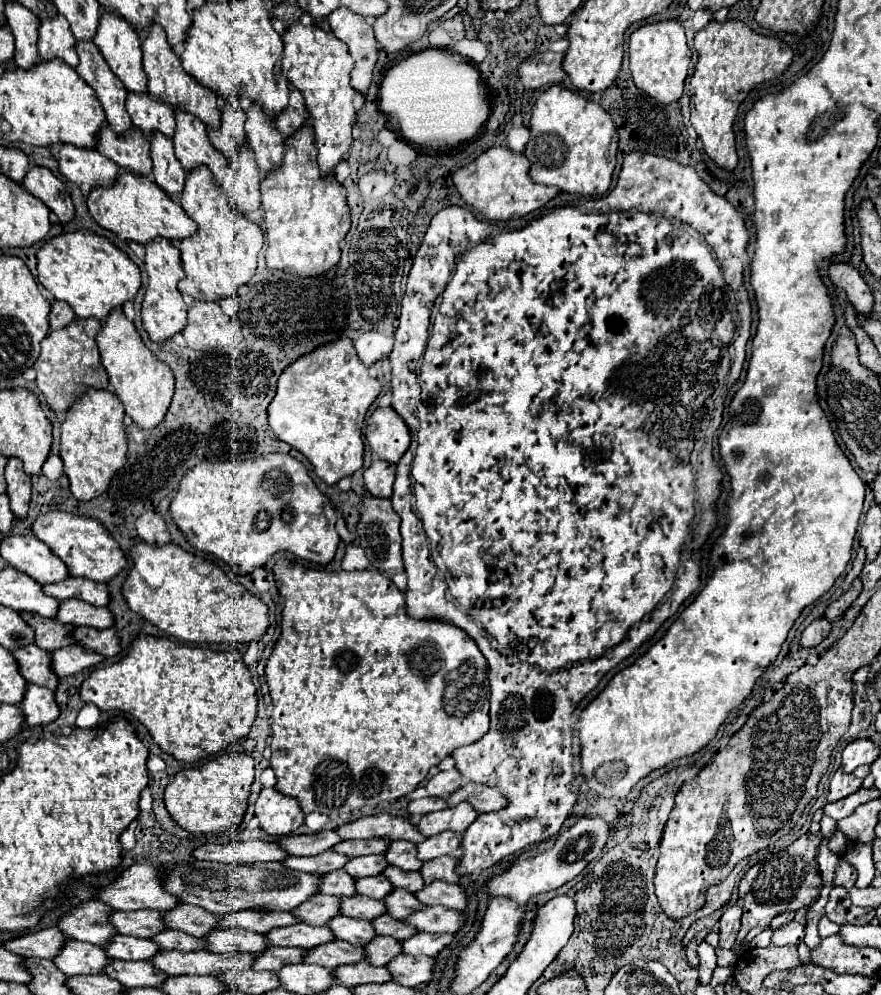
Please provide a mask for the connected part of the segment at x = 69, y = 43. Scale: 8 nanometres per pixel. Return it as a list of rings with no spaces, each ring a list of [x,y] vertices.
[[[43,14],[39,18],[39,54],[41,58],[61,58],[71,68],[77,66],[79,58],[75,52],[75,36],[71,34],[67,20],[57,14],[55,18]]]

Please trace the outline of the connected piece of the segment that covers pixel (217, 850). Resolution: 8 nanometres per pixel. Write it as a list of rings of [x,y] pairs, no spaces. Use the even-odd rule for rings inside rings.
[[[249,840],[249,842],[229,842],[229,844],[203,844],[193,850],[195,860],[213,860],[223,864],[251,864],[251,862],[281,862],[287,852],[275,842]]]

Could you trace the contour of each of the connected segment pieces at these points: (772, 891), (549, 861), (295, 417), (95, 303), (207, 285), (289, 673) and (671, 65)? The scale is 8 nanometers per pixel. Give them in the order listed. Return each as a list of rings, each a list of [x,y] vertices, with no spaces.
[[[805,834],[797,838],[793,844],[789,844],[787,848],[783,848],[781,852],[771,854],[769,858],[757,862],[743,874],[739,882],[739,898],[743,904],[743,920],[741,920],[743,924],[741,924],[741,930],[737,934],[737,942],[733,948],[737,956],[739,956],[739,944],[745,940],[751,928],[755,926],[769,928],[769,922],[773,916],[787,910],[799,910],[815,902],[823,886],[819,868],[815,862],[815,846],[819,846],[821,838],[823,838],[821,834]]]
[[[581,818],[577,824],[573,824],[569,830],[561,832],[557,838],[551,838],[547,842],[541,842],[537,848],[517,856],[507,870],[501,874],[495,874],[487,880],[487,896],[493,898],[507,898],[517,902],[519,906],[527,904],[529,898],[557,890],[565,882],[573,880],[577,874],[583,872],[583,868],[603,850],[605,842],[609,838],[609,826],[607,822],[599,818]]]
[[[337,338],[327,346],[315,348],[311,354],[299,356],[281,372],[275,398],[267,408],[269,426],[279,440],[305,454],[323,482],[337,484],[363,466],[361,428],[365,412],[379,392],[379,380],[359,360],[353,342]]]
[[[65,232],[47,240],[37,252],[37,278],[57,298],[71,304],[77,318],[103,320],[113,308],[133,300],[141,286],[135,262],[109,238],[91,232]]]
[[[195,170],[195,174],[187,174],[179,202],[183,210],[189,214],[189,218],[193,218],[197,224],[197,232],[191,238],[183,238],[183,242],[179,244],[183,272],[185,272],[185,278],[179,282],[179,290],[184,302],[189,307],[193,300],[219,300],[225,296],[237,296],[239,286],[247,284],[255,274],[257,254],[263,246],[263,228],[251,222],[249,216],[239,214],[229,206],[223,188],[211,182],[211,174],[207,174],[207,170]]]
[[[289,558],[277,560],[273,566],[275,582],[279,594],[283,596],[283,622],[281,622],[281,636],[271,652],[271,658],[265,664],[267,684],[273,698],[273,714],[271,714],[271,768],[275,770],[277,784],[275,788],[281,794],[299,798],[301,810],[307,812],[323,812],[331,814],[351,814],[363,806],[375,806],[379,802],[391,802],[395,798],[411,794],[417,784],[427,776],[427,772],[437,766],[445,756],[449,756],[455,748],[473,744],[475,740],[483,738],[489,730],[489,696],[487,696],[487,674],[489,666],[477,648],[475,640],[451,622],[443,622],[437,618],[423,618],[415,620],[405,612],[405,598],[403,592],[391,582],[391,578],[383,572],[373,570],[353,570],[353,572],[327,572],[305,568],[299,562]]]
[[[679,20],[643,24],[629,38],[629,68],[635,86],[663,104],[671,104],[681,98],[683,82],[689,74],[689,62],[691,50],[685,40],[685,28]]]

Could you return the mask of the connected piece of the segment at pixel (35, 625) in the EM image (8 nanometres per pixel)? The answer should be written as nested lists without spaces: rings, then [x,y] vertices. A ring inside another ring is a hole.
[[[35,614],[29,620],[29,626],[35,630],[35,646],[39,646],[47,652],[53,652],[57,648],[63,648],[63,646],[69,646],[75,642],[71,636],[73,626],[63,626],[53,618],[43,618],[43,616]]]

